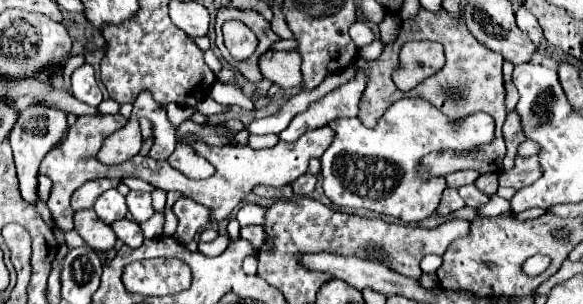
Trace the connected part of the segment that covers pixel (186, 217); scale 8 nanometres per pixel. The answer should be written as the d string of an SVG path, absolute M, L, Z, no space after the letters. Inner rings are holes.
M179 199L173 205L173 211L175 211L177 219L179 219L179 227L177 227L175 239L181 241L181 243L193 241L195 233L201 231L201 227L205 227L207 223L211 223L209 207L201 207L193 199Z

